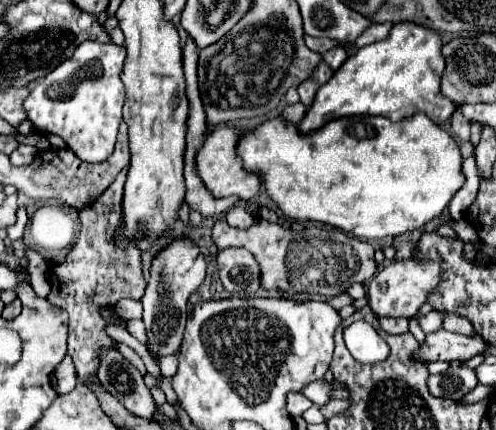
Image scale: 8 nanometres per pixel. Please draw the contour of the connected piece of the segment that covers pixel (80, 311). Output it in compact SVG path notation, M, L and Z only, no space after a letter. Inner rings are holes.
M126 169L118 173L114 183L100 195L96 205L80 211L80 237L76 245L70 249L64 263L56 265L50 271L50 303L56 307L66 307L70 315L68 327L68 355L74 359L78 379L86 383L90 375L96 375L98 369L98 349L114 347L114 341L102 331L104 321L100 317L100 309L104 305L114 305L122 297L140 299L144 295L146 281L142 279L140 269L140 249L136 243L128 245L128 249L120 249L116 245L116 229L120 227L122 217L122 191L126 181Z

